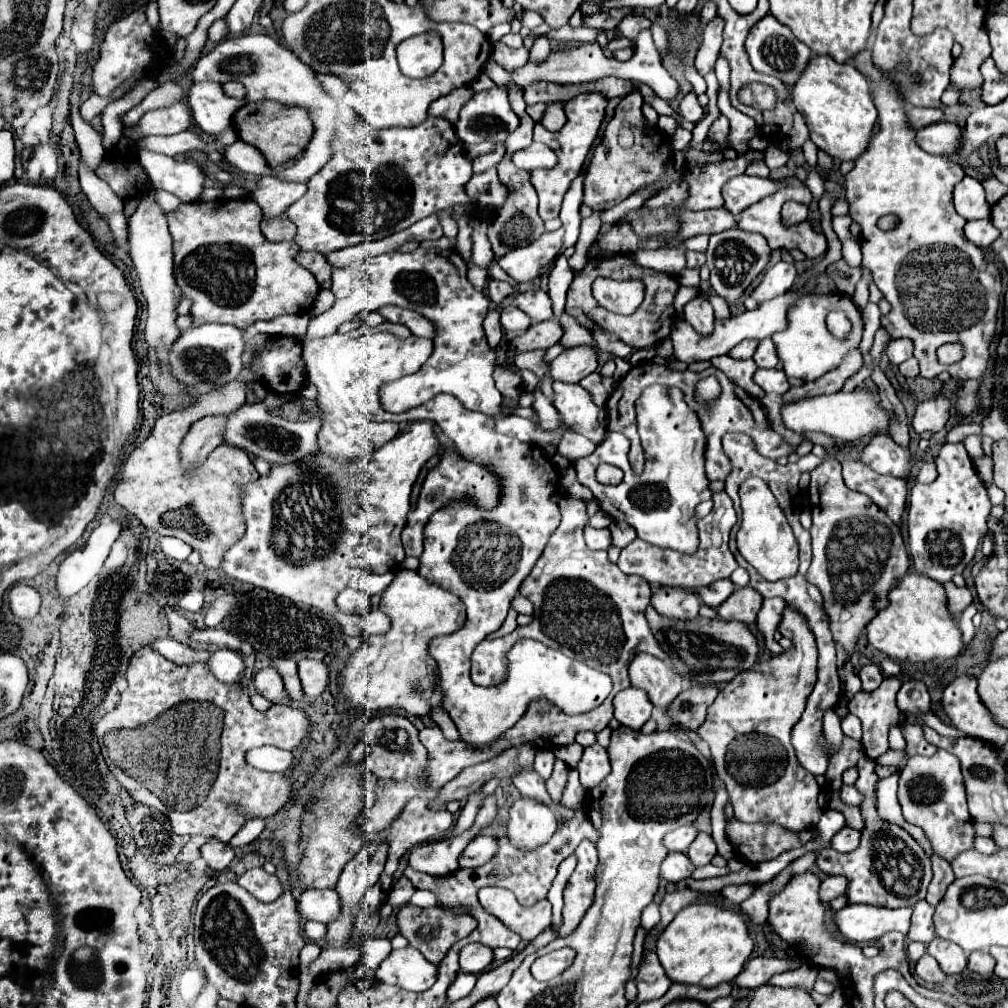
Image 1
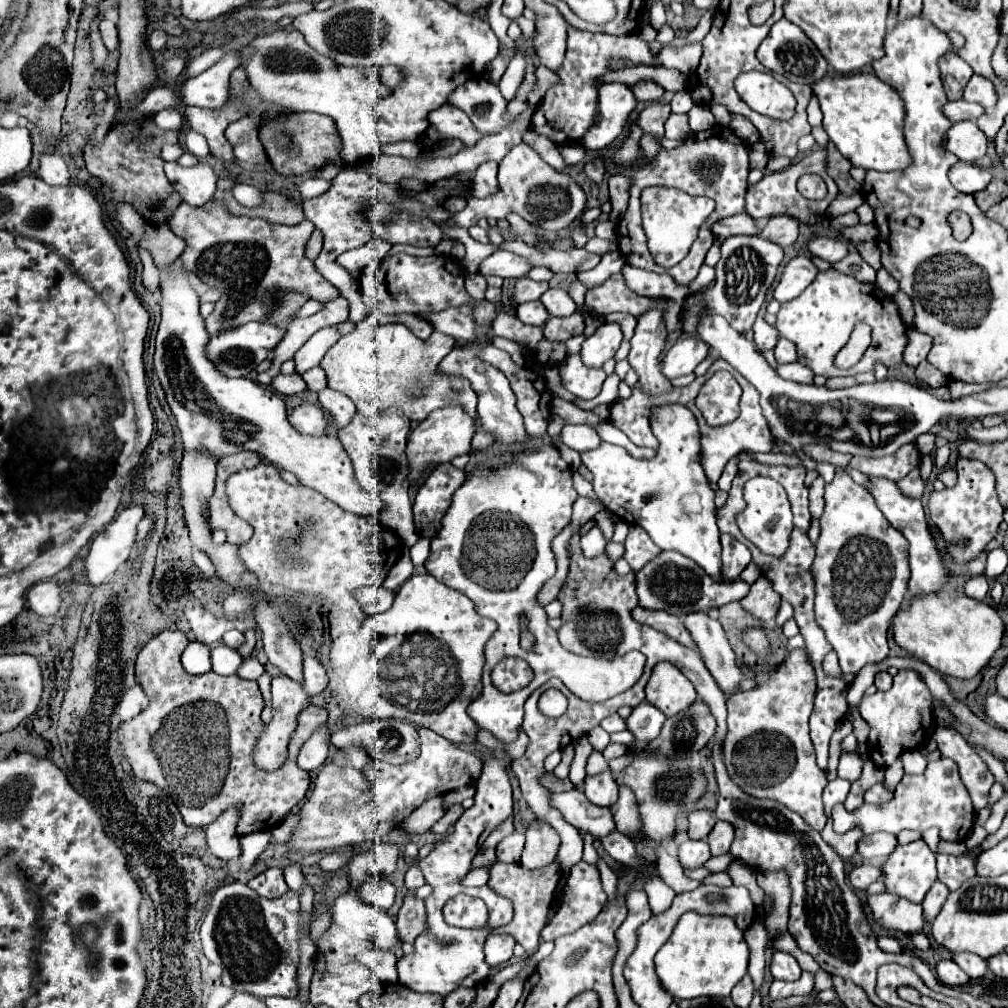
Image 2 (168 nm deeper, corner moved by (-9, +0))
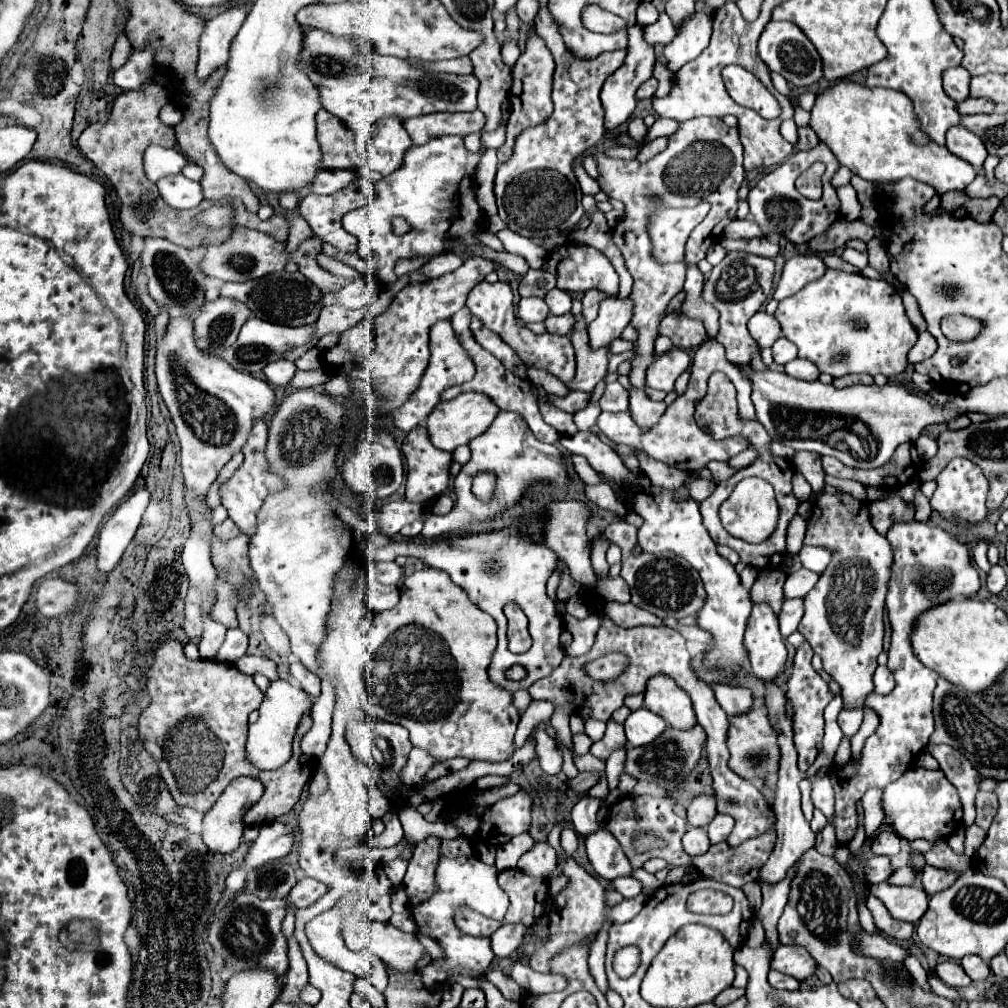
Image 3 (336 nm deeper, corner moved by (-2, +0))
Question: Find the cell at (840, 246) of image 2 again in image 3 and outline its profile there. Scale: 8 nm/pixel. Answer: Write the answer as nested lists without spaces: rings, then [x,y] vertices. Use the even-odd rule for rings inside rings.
[[[845,247],[845,249],[843,249],[841,259],[847,261],[847,263],[851,263],[851,265],[855,265],[855,267],[859,267],[859,269],[867,267],[867,253],[861,253],[861,251],[851,249],[851,247]]]

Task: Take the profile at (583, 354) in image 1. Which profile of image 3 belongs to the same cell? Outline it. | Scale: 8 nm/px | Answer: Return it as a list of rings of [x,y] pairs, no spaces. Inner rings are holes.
[[[611,297],[601,303],[599,315],[593,323],[589,323],[589,347],[609,347],[611,341],[615,341],[621,331],[629,325],[631,319],[631,301]]]

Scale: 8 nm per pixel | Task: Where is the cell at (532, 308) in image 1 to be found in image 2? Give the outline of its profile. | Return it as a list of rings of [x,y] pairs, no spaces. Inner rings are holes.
[[[550,289],[546,291],[546,295],[542,295],[540,299],[544,303],[544,307],[548,309],[548,313],[552,317],[566,317],[576,313],[576,303],[572,301],[572,297],[568,295],[568,291],[564,289]]]

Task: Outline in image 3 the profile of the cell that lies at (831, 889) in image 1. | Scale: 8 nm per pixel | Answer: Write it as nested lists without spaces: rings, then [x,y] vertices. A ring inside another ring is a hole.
[[[871,857],[865,863],[865,881],[869,885],[873,883],[881,883],[891,875],[891,865],[889,865],[889,857]]]

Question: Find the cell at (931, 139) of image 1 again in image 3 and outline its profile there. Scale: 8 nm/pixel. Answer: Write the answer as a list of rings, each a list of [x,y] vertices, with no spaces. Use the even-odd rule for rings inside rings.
[[[955,125],[947,131],[947,149],[953,155],[971,163],[975,169],[981,169],[983,161],[987,159],[987,149],[983,149],[983,141],[975,133],[967,131],[967,127],[963,125]]]

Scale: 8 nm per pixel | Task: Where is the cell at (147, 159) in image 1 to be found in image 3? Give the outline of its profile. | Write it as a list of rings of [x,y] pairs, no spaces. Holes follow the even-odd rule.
[[[181,173],[161,177],[157,181],[157,187],[165,203],[169,203],[173,209],[191,209],[203,201],[201,185]]]

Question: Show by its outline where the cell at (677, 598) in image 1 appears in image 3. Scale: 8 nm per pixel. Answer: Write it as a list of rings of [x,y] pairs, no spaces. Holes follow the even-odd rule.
[[[711,683],[711,687],[715,691],[717,703],[723,707],[723,711],[729,717],[747,711],[753,703],[751,691],[747,687],[733,687],[729,683]]]

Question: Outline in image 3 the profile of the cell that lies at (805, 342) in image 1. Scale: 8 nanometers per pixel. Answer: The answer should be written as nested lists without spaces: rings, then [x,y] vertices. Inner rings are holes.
[[[827,269],[821,279],[805,285],[793,297],[783,299],[775,311],[775,319],[781,325],[783,337],[797,345],[799,357],[809,359],[819,367],[821,373],[829,373],[831,377],[843,377],[847,373],[883,373],[885,377],[895,377],[905,371],[907,351],[917,341],[917,331],[905,317],[901,297],[893,285],[889,285],[887,281],[867,279],[861,273],[847,273],[837,269]],[[837,353],[845,353],[845,359],[841,363],[833,363],[833,357]]]

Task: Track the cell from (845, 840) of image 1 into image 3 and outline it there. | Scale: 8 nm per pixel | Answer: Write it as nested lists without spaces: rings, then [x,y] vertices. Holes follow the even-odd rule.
[[[881,829],[871,839],[871,851],[873,855],[897,855],[901,849],[901,839],[891,829]]]

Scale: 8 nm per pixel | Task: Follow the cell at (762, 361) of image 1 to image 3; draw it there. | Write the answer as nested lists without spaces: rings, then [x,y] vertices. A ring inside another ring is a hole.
[[[779,337],[771,349],[773,349],[773,359],[779,365],[785,365],[797,357],[797,347],[791,341],[787,341],[785,337]]]

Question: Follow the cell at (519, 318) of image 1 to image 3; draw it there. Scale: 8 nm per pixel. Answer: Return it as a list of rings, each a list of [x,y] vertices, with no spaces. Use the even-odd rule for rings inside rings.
[[[527,297],[519,301],[517,313],[523,323],[537,323],[537,321],[545,321],[545,317],[549,315],[549,307],[539,297]]]

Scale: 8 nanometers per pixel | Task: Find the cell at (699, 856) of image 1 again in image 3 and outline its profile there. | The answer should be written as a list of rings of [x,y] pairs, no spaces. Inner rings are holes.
[[[717,815],[717,817],[709,823],[709,827],[707,827],[711,845],[717,845],[717,843],[721,843],[721,841],[727,841],[727,837],[729,837],[731,831],[733,831],[733,823],[735,823],[733,817],[729,817],[729,815]]]

